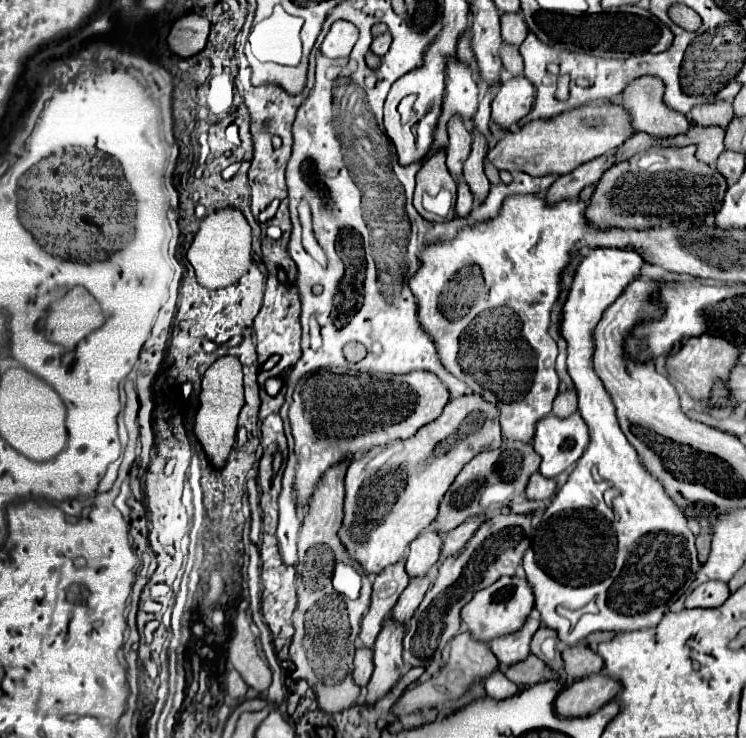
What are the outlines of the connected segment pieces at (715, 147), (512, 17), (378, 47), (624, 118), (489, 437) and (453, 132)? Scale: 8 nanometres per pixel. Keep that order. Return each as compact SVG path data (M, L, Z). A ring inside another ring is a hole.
M692 124L686 134L670 138L664 144L668 144L668 146L696 144L698 146L698 158L702 162L706 162L706 164L716 164L718 156L724 150L724 128L718 128L718 126L696 126L696 124Z
M518 12L502 14L502 16L500 16L500 24L502 24L502 40L504 40L506 44L520 46L522 40L526 38L526 32L528 32L522 16L520 16Z
M386 32L386 34L380 34L380 36L374 38L370 50L372 50L374 54L378 54L378 56L384 56L384 54L388 52L390 44L392 44L392 36L390 36L390 32Z
M600 102L600 104L582 104L568 112L562 112L552 118L532 120L516 130L508 130L490 150L488 160L498 170L516 170L512 158L536 158L534 176L546 174L570 174L584 162L590 162L602 154L618 150L636 130L632 128L630 112L614 102Z
M464 394L450 400L442 416L412 438L376 446L354 460L346 472L346 516L340 528L348 556L372 574L402 560L410 542L436 518L438 504L458 472L476 454L498 448L500 442L498 406L478 394Z
M452 116L448 120L446 154L448 154L446 164L450 168L450 174L456 180L460 180L462 178L462 164L464 164L466 156L470 154L470 132L468 132L468 128L460 116Z

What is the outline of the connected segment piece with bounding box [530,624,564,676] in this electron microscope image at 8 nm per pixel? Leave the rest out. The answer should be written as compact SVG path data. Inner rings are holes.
M542 624L538 628L538 632L534 634L534 638L532 638L530 652L536 654L540 660L544 660L554 670L556 676L564 674L564 662L562 662L562 656L560 656L560 646L558 646L556 630L552 630L552 628Z

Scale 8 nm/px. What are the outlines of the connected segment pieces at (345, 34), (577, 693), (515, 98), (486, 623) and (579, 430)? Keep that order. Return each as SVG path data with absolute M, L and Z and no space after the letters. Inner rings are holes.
M338 20L332 24L330 32L326 34L320 52L326 58L346 58L352 52L352 46L358 40L358 28L354 28L354 24Z
M594 674L576 680L572 686L564 688L558 694L554 706L558 716L562 718L582 718L594 714L604 704L614 700L618 692L620 692L618 680L604 674Z
M516 76L500 84L492 100L492 120L500 128L514 126L534 104L534 86L528 78Z
M502 576L492 586L474 594L474 598L462 608L462 622L472 632L474 638L488 642L494 636L516 632L526 622L532 606L534 606L534 592L528 580L518 576Z
M574 412L568 418L550 414L536 424L532 444L542 456L540 474L546 478L556 478L584 454L588 446L586 422L580 412Z

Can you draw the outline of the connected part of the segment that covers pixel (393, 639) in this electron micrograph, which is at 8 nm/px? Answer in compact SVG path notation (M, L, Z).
M388 618L374 642L374 672L368 682L366 702L372 704L374 700L382 698L404 674L402 664L402 638L406 628L396 620Z

